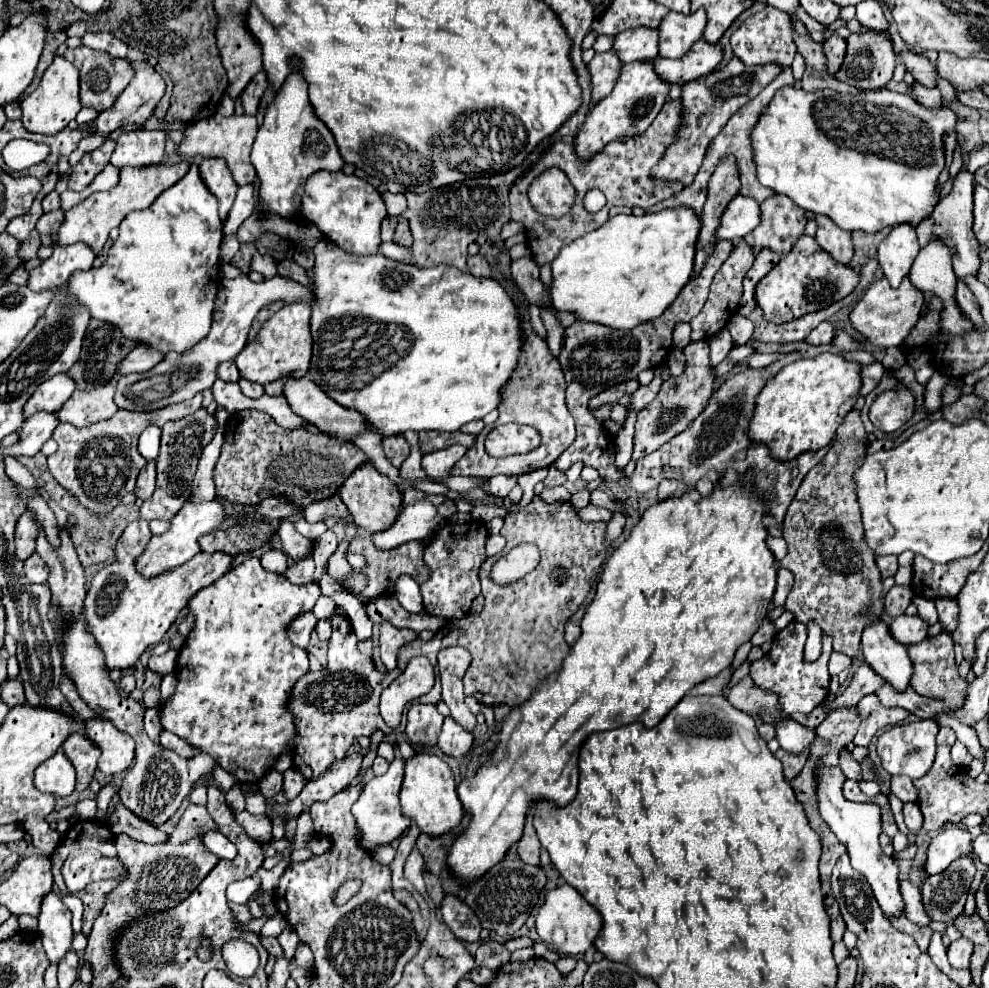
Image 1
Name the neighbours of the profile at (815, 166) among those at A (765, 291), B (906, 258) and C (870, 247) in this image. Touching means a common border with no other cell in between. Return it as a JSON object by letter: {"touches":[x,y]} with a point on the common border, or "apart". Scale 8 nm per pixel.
{"A":"apart","B":{"touches":[903,223]},"C":{"touches":[871,232]}}

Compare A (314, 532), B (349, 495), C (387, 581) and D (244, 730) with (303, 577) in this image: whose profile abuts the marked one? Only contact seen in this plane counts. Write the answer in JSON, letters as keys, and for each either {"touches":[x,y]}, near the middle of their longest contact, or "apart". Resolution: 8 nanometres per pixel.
{"A":"apart","B":"apart","C":"apart","D":{"touches":[295,583]}}

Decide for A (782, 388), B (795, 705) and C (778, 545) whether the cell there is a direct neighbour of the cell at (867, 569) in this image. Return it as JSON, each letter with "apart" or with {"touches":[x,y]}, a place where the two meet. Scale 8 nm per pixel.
{"A":{"touches":[840,424]},"B":{"touches":[831,640]},"C":{"touches":[787,548]}}

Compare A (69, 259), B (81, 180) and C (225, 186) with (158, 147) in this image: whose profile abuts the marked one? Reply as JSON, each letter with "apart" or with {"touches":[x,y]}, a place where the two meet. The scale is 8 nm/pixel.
{"A":"apart","B":{"touches":[112,152]},"C":"apart"}

